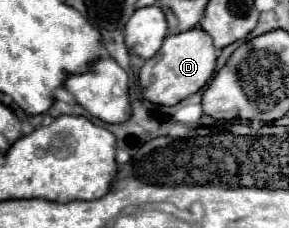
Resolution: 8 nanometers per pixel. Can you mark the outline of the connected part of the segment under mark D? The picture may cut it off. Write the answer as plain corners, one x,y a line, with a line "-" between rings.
201,27
177,35
167,35
157,55
147,59
145,65
141,67
139,83
143,87
145,99
149,99
155,105
181,103
183,99
191,97
213,79
215,61
217,61
217,49
213,45
213,39
209,39
209,33
201,31

